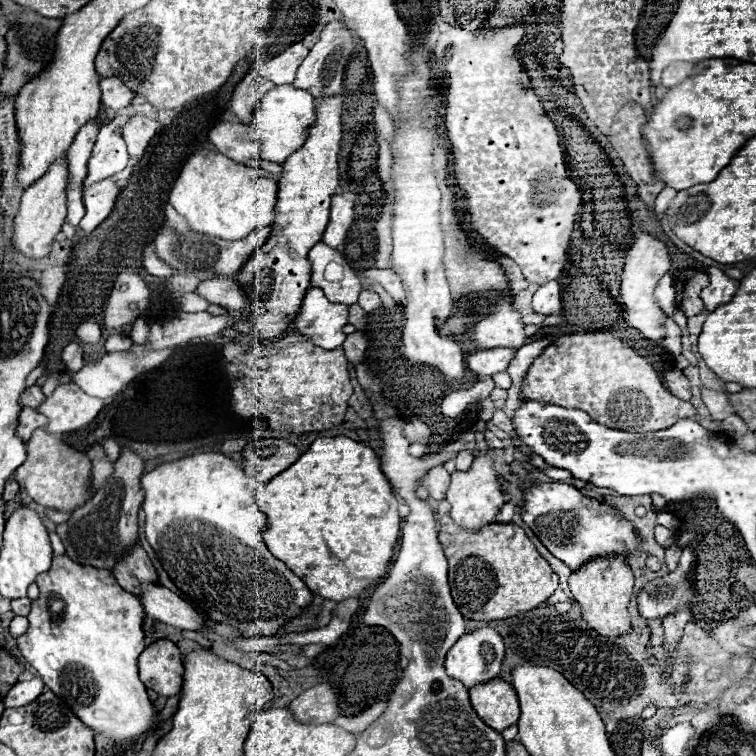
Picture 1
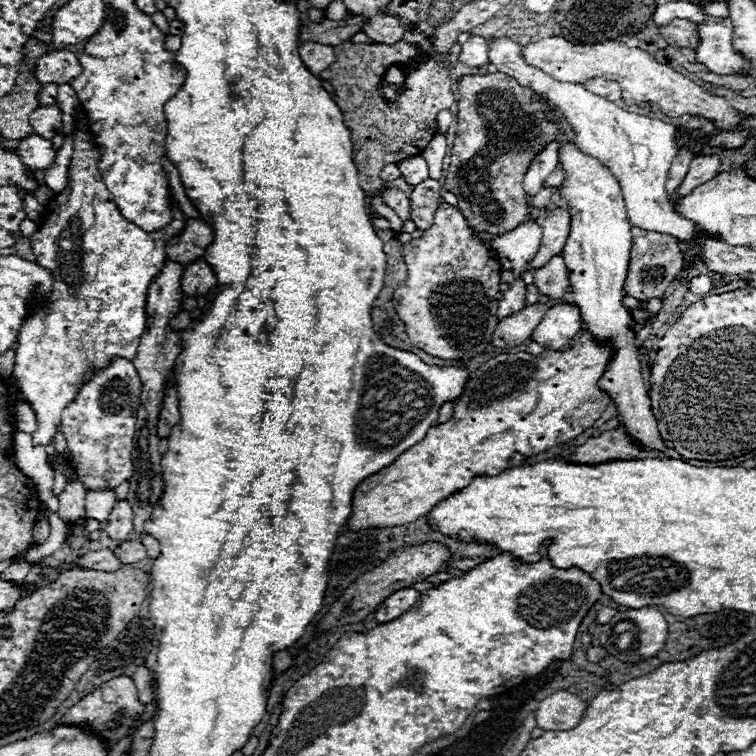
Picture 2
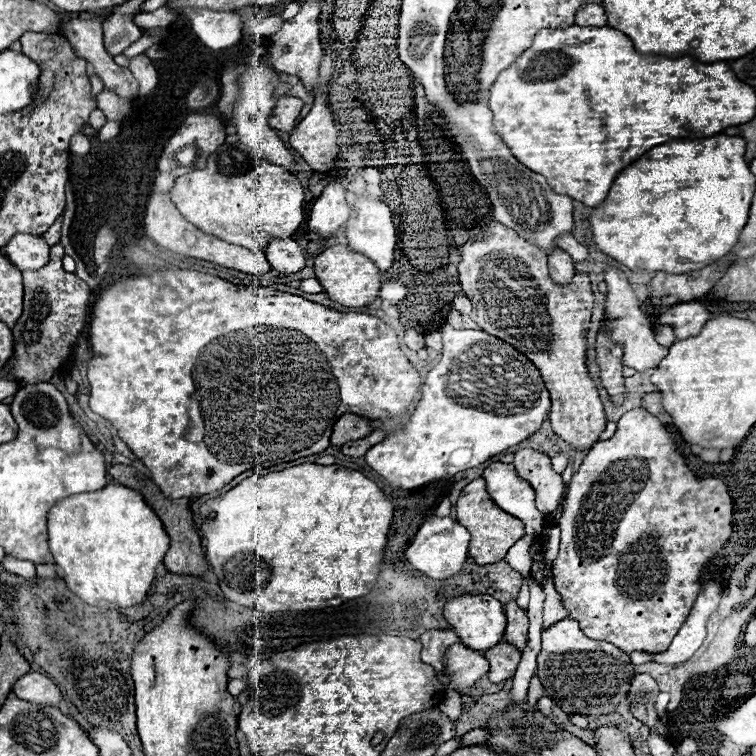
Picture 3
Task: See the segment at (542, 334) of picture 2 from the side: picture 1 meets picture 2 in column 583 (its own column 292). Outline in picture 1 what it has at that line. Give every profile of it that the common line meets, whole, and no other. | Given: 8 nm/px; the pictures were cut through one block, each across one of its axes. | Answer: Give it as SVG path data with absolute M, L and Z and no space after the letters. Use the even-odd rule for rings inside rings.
M310 288L302 300L302 306L292 320L294 330L310 338L314 346L334 350L342 346L346 334L342 328L348 324L348 306L332 304L326 300L320 288Z

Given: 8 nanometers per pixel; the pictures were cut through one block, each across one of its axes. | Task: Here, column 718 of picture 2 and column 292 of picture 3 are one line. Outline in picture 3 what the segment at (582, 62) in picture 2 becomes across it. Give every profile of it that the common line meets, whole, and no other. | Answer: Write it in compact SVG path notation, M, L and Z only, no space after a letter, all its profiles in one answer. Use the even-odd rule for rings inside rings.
M284 96L276 100L276 108L272 110L270 116L270 126L276 130L284 130L290 132L296 126L296 118L302 110L302 100L294 98L294 96Z

